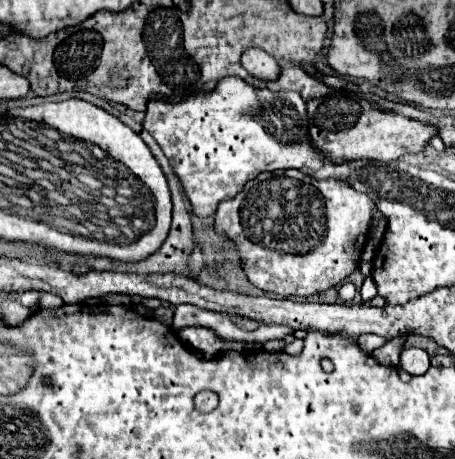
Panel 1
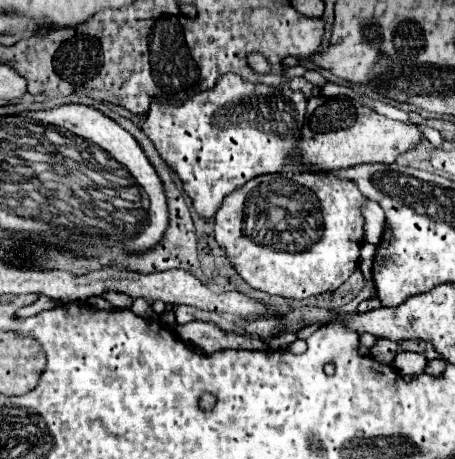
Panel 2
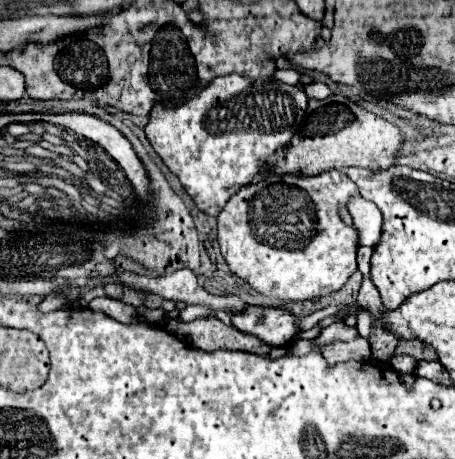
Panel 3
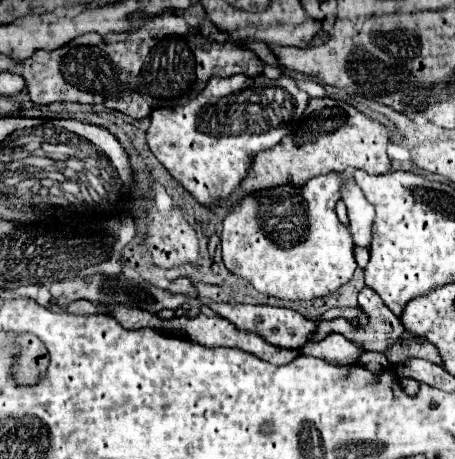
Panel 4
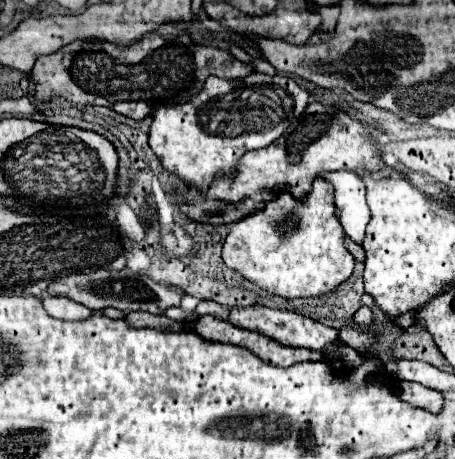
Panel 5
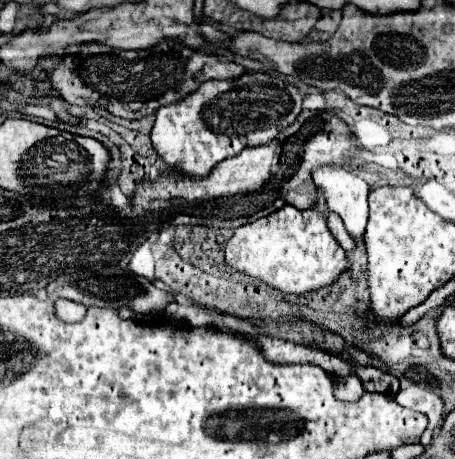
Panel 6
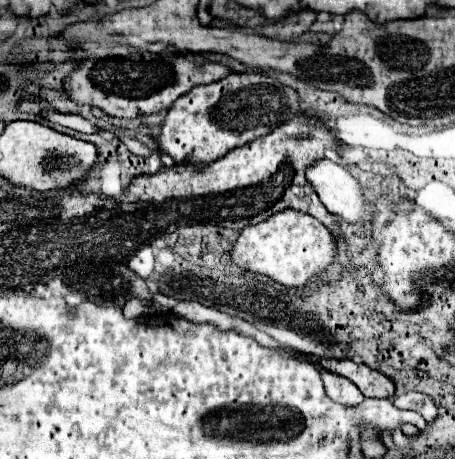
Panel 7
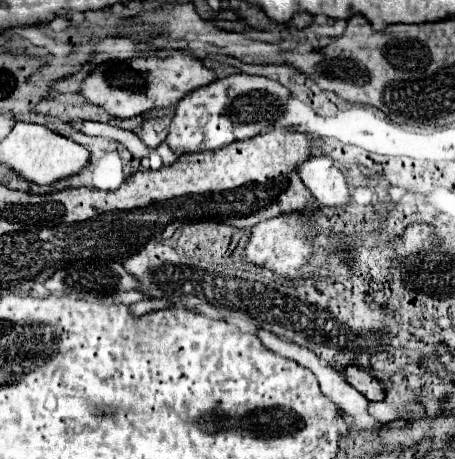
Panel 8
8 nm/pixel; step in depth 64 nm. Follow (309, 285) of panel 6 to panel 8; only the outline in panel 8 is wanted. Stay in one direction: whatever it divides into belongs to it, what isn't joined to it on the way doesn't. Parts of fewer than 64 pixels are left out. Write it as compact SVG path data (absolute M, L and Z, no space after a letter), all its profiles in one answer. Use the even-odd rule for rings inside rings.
M282 214L278 218L264 220L252 228L252 236L244 250L244 258L250 264L264 266L276 274L294 278L294 274L300 276L300 268L310 260L310 238L310 226L304 224L304 218L300 218L298 214Z

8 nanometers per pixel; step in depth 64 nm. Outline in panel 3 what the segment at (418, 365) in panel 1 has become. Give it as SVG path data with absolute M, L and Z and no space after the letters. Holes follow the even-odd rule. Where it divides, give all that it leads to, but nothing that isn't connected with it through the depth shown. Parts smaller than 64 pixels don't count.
M394 356L394 358L390 360L390 366L392 366L398 374L410 374L410 372L414 372L416 360L410 358L410 356Z

